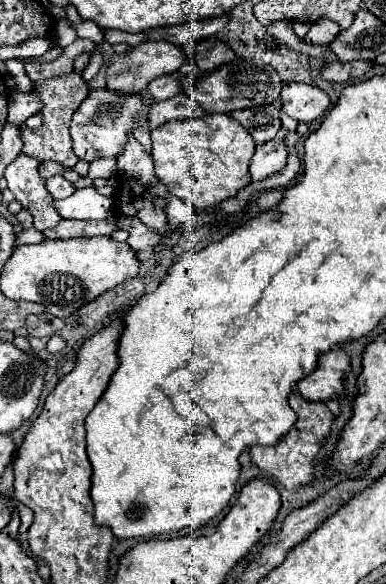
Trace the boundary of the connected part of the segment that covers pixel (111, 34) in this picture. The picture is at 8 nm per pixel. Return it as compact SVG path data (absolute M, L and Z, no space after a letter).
M103 29L103 41L107 43L127 43L127 45L137 45L141 41L145 41L145 35L133 35L133 33L123 33L123 31L117 29Z

